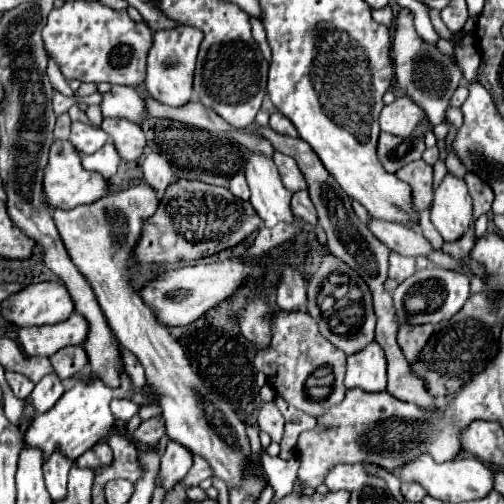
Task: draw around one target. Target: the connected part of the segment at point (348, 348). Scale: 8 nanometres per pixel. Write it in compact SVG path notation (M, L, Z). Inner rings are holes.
M326 256L318 272L308 280L308 314L316 320L322 336L336 344L346 356L352 356L374 342L376 316L370 288L350 266L334 256Z

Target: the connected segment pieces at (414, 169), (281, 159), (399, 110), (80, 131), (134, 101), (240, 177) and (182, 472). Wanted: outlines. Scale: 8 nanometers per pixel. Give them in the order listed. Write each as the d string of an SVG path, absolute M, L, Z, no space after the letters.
M416 160L406 164L396 172L396 176L410 184L412 188L412 206L414 210L424 210L432 204L432 166L424 160Z
M274 152L274 164L278 166L278 172L280 172L280 178L284 182L284 186L290 190L290 192L298 192L298 190L304 190L306 188L306 180L296 164L296 160L288 154L282 154L282 152Z
M400 96L392 104L384 106L380 114L380 128L382 132L406 138L416 130L422 118L422 108L418 108L418 104L414 104L410 98Z
M74 122L72 124L70 142L82 154L94 154L96 150L100 150L106 144L106 140L108 140L108 136L106 136L106 132L102 132L102 128L96 128L96 126L90 126L90 124L82 124L82 122Z
M112 86L110 92L102 94L100 108L104 118L126 118L136 124L140 124L146 118L142 98L130 86Z
M236 174L232 180L230 180L230 192L242 200L248 200L250 198L250 188L248 188L248 182L244 178L244 174Z
M170 442L170 448L166 448L166 452L162 456L162 466L160 466L162 488L166 492L170 488L174 488L178 484L178 480L182 480L188 474L190 466L192 466L192 454L186 452L186 448L182 448L180 444Z

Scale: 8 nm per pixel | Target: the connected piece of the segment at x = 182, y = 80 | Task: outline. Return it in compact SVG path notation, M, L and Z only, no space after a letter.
M178 24L176 28L154 32L154 42L152 42L152 48L148 50L146 80L144 80L144 88L152 98L168 106L180 106L190 102L194 64L196 64L196 54L202 38L204 34L198 28L188 24Z

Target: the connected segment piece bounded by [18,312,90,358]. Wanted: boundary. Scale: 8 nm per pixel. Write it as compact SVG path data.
M72 314L66 322L52 326L30 326L18 330L18 342L28 356L52 356L64 346L84 344L88 338L88 322L82 314Z

